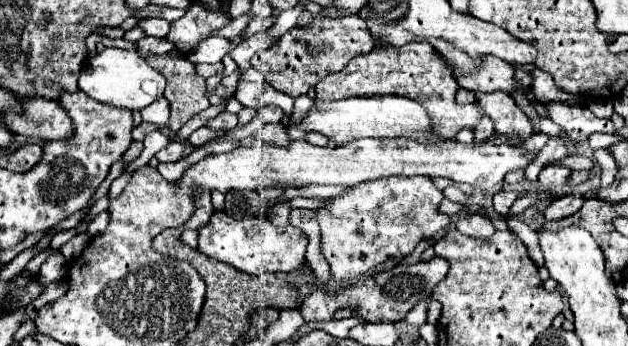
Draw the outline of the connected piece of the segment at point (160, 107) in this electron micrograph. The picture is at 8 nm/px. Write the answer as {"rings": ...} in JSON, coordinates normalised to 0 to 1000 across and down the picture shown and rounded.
{"rings":[[[261,283],[245,295],[245,306],[239,306],[239,312],[232,306],[232,318],[226,318],[226,347],[255,364],[258,387],[264,387],[264,396],[290,416],[295,425],[293,457],[296,457],[306,442],[306,419],[299,405],[287,402],[280,387],[274,387],[274,376],[268,370],[268,341],[271,341],[271,312],[268,312],[268,289],[261,289]]]}

